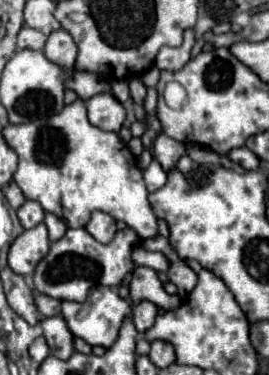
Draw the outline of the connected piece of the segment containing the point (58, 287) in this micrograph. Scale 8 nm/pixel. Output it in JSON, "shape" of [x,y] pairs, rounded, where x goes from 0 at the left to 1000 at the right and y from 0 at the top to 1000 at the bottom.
{"shape":[[[468,605],[446,611],[424,637],[394,653],[364,648],[327,616],[312,611],[253,611],[245,627],[186,653],[178,680],[141,701],[126,728],[126,760],[141,781],[164,781],[201,797],[245,797],[245,803],[290,803],[305,808],[320,797],[320,781],[335,765],[394,760],[394,765],[439,765],[454,744],[498,717],[491,696],[491,664],[520,648],[520,632],[498,611]]]}

